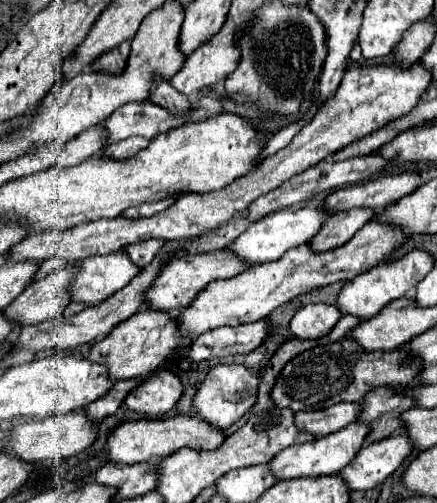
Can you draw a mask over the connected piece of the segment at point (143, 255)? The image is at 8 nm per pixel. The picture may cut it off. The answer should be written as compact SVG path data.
M158 238L148 240L148 242L138 242L136 246L126 246L126 254L130 256L130 260L132 260L136 266L144 268L144 266L148 266L148 262L152 262L154 254L156 254L164 244L166 244L166 242L160 242Z

